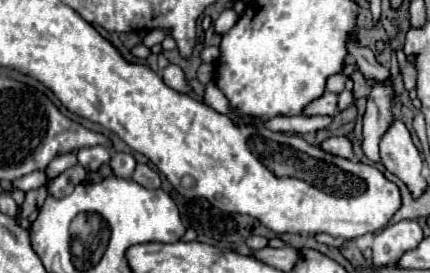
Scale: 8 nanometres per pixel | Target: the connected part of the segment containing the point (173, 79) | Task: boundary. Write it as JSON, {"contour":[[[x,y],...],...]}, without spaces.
{"contour":[[[168,64],[162,70],[162,80],[164,80],[166,86],[170,86],[176,92],[188,92],[188,82],[184,78],[184,72],[176,64]]]}

